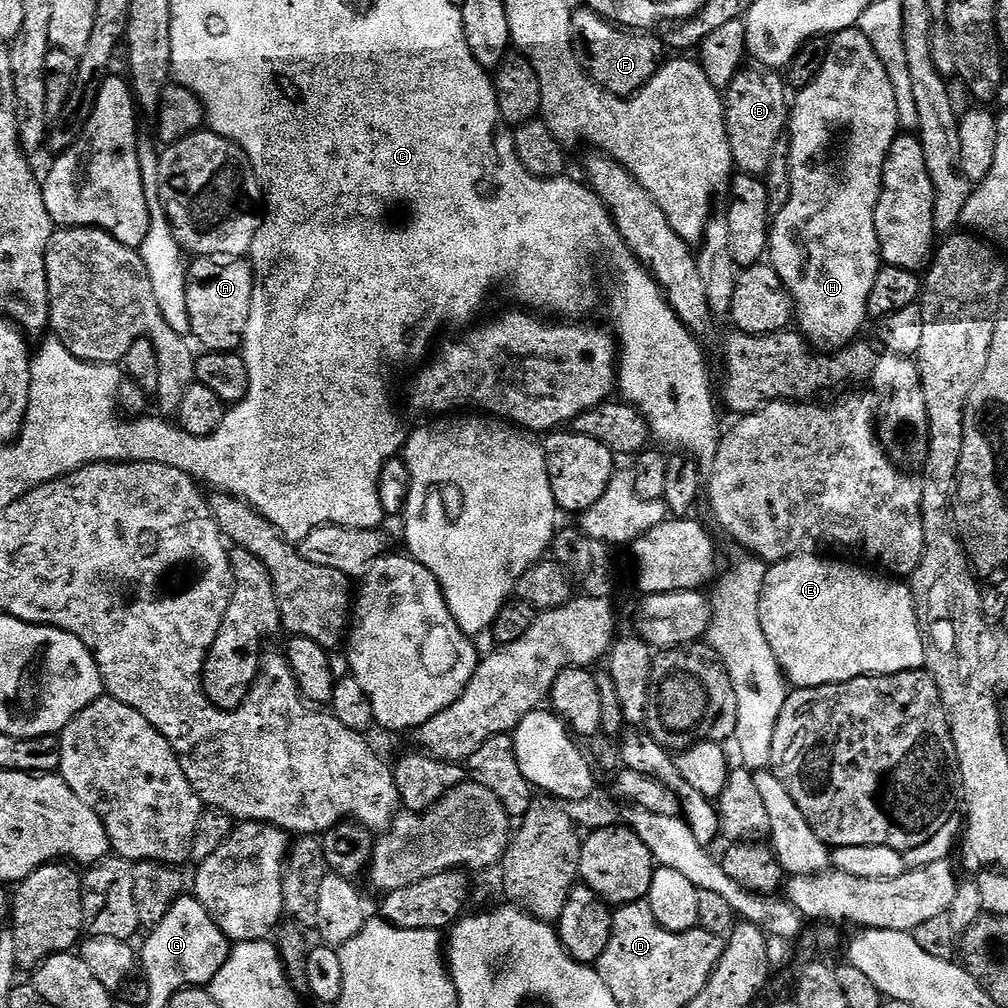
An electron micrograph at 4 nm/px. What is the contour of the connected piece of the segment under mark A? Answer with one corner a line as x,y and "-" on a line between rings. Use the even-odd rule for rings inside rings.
210,254
197,256
188,264
185,292
190,336
196,344
201,344
204,352
235,352
243,345
246,326
250,322
250,302
254,298
255,285
256,273
252,271
251,263
243,256

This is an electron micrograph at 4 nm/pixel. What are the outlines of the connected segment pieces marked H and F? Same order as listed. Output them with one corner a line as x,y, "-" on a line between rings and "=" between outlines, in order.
848,28
845,32
835,33
828,49
826,66
822,66
818,78
814,78
814,82
810,82
810,86
801,88
795,93
786,129
787,135
791,139
790,166
792,167
792,189
785,206
782,207
780,212
775,213
768,234
767,259
770,261
772,269
778,274
778,278
782,278
786,290
792,295
795,327
800,335
817,349
839,350
853,343
859,337
856,335
859,334
864,320
867,321
869,319
868,303
870,302
870,289
874,287
874,278
878,278
882,267
880,243
878,242
878,234
874,226
874,214
878,206
880,187
884,177
884,163
888,157
890,146
895,142
900,131
898,102
894,98
894,86
890,82
890,74
886,74
886,66
882,66
878,54
874,50
870,38
866,38
866,34
862,34
856,28
=
587,6
577,7
573,11
572,49
596,83
610,94
625,98
642,91
666,60
666,45
659,35
621,28

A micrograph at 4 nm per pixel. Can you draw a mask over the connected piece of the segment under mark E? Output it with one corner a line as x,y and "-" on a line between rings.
819,555
791,556
771,565
766,574
766,582
762,586
760,621
762,622
762,634
766,634
766,642
770,642
770,650
774,650
774,658
778,658
780,671
784,673
789,685
796,688
817,688
827,684
850,682
854,678
863,676
889,676
899,672
915,672
925,667
924,633
920,623
920,613
916,611
916,600
912,597
911,587
899,579
885,578
856,562
841,562
836,558
825,558
823,555

